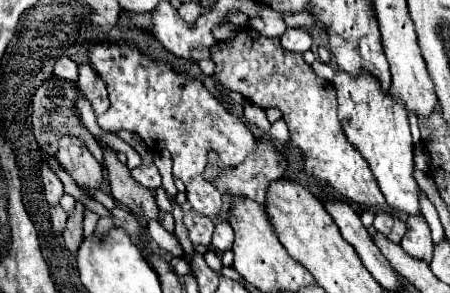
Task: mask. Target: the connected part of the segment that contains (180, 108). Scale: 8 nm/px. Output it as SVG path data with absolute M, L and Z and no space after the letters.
M97 42L89 46L89 64L91 68L103 78L103 82L107 84L107 92L109 92L109 110L101 116L97 116L97 124L101 130L105 132L117 132L117 130L129 130L135 132L143 138L143 142L147 144L147 148L151 152L155 150L169 150L173 156L173 176L182 180L185 184L185 194L187 200L191 204L193 210L201 212L203 216L213 218L215 222L215 230L211 244L213 248L217 248L219 252L225 252L232 248L234 242L234 232L231 226L223 220L215 220L215 216L219 216L217 208L221 208L220 192L207 180L203 179L202 174L205 170L205 158L207 158L207 150L215 150L219 158L226 166L235 167L243 162L249 154L253 154L255 150L255 136L251 134L251 130L231 112L225 110L225 106L205 88L205 84L199 78L191 78L185 74L177 74L169 64L151 60L149 56L145 56L137 44L127 44L127 42Z

